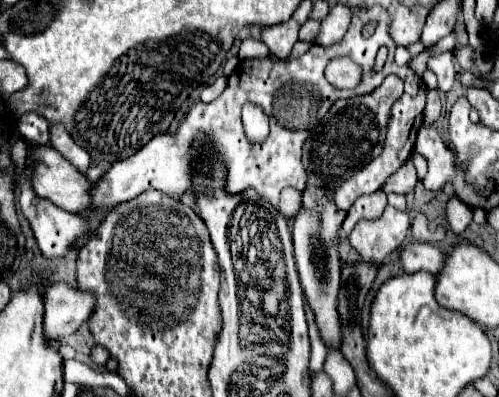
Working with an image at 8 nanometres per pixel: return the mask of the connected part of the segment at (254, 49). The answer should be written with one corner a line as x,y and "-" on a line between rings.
244,39
242,45
240,45
240,61
244,59
252,59
252,57
268,57
268,47
264,47
262,41
256,41
256,39

